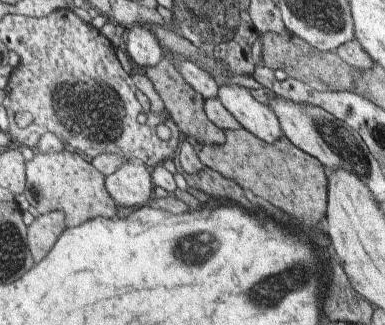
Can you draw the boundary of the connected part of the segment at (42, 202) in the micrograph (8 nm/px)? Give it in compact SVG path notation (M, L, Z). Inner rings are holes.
M51 151L36 152L33 159L26 161L26 185L24 194L31 207L35 207L40 214L45 215L51 211L61 210L66 216L66 227L79 227L82 223L95 219L96 217L115 218L117 213L117 204L109 195L105 187L105 176L91 165L91 162L85 161L81 155L75 151Z

